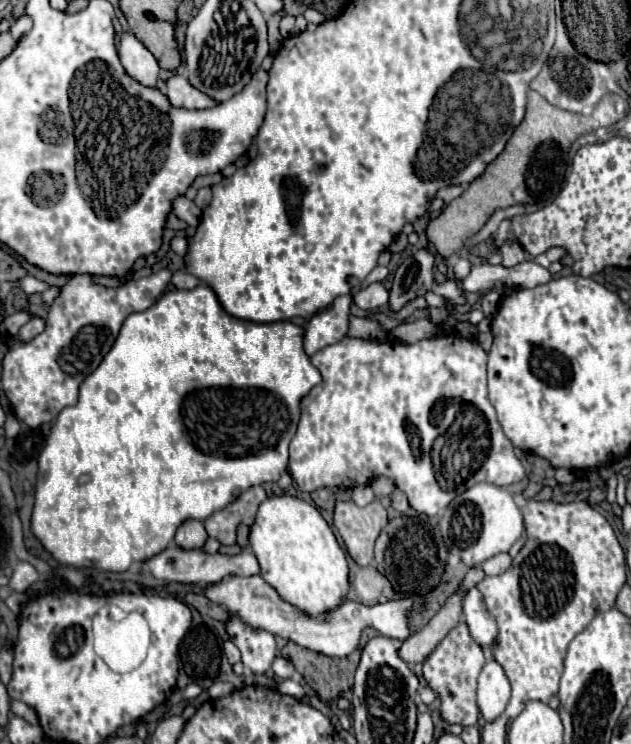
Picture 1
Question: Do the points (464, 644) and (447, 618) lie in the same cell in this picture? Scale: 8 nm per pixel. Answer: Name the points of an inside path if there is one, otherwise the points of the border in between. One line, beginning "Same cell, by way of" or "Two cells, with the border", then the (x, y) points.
Two cells, with the border (420, 665), (437, 648), (441, 640), (461, 621)

